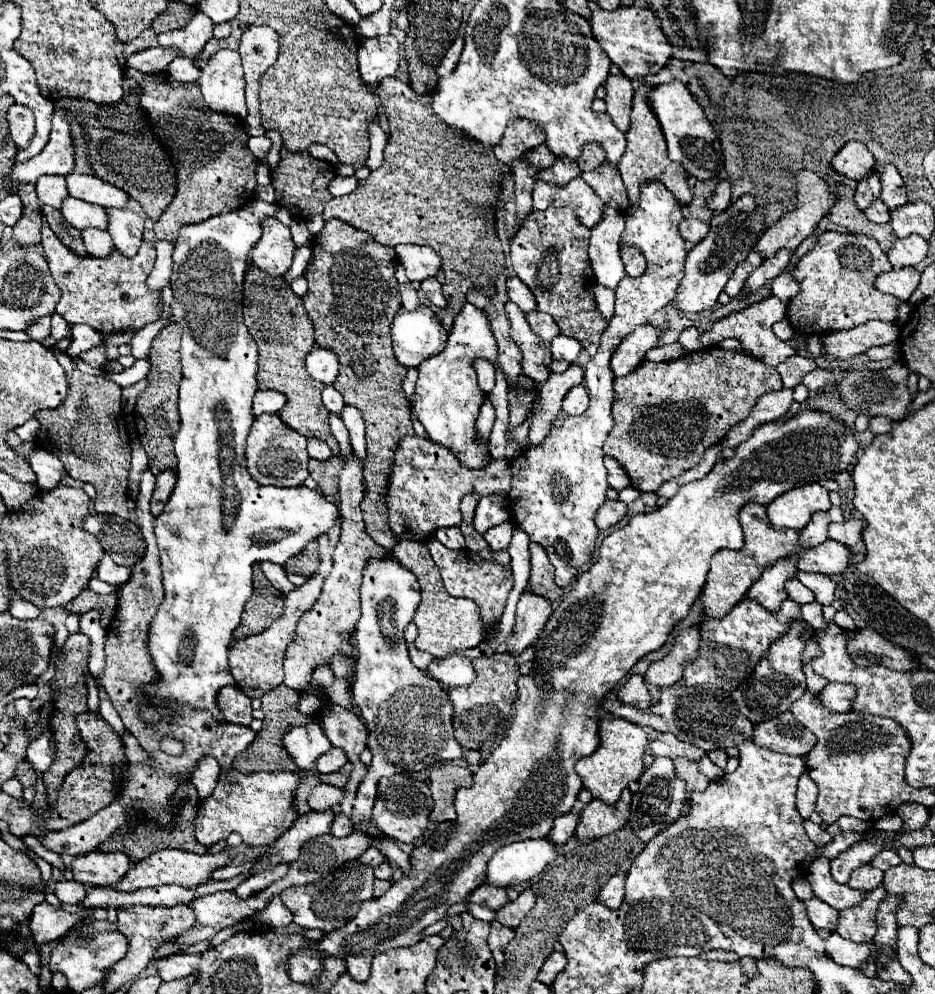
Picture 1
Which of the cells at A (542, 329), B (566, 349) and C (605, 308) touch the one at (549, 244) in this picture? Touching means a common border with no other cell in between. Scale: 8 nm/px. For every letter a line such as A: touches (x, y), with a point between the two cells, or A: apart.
A: touches (552, 318)
B: touches (572, 337)
C: touches (596, 306)

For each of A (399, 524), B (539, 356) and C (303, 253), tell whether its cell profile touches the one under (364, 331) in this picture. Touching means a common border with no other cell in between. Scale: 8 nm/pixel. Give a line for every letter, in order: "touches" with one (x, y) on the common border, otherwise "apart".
A: touches (388, 486)
B: apart
C: touches (310, 260)

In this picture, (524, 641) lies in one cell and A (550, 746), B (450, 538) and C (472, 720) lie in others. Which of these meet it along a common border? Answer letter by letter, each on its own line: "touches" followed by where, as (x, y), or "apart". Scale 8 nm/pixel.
A: touches (544, 624)
B: apart
C: touches (508, 651)

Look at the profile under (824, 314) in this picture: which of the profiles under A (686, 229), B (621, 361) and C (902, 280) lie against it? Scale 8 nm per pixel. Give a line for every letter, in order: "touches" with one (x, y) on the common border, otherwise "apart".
A: apart
B: apart
C: touches (883, 291)

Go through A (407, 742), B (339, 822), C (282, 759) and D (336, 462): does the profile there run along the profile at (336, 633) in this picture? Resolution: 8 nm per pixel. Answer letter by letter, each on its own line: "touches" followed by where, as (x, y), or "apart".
A: touches (359, 597)
B: apart
C: touches (291, 687)
D: touches (339, 479)

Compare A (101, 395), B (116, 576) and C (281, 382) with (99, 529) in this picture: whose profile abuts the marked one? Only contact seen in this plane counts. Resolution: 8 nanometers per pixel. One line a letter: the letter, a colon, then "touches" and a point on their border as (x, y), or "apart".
A: touches (113, 514)
B: touches (116, 562)
C: apart

